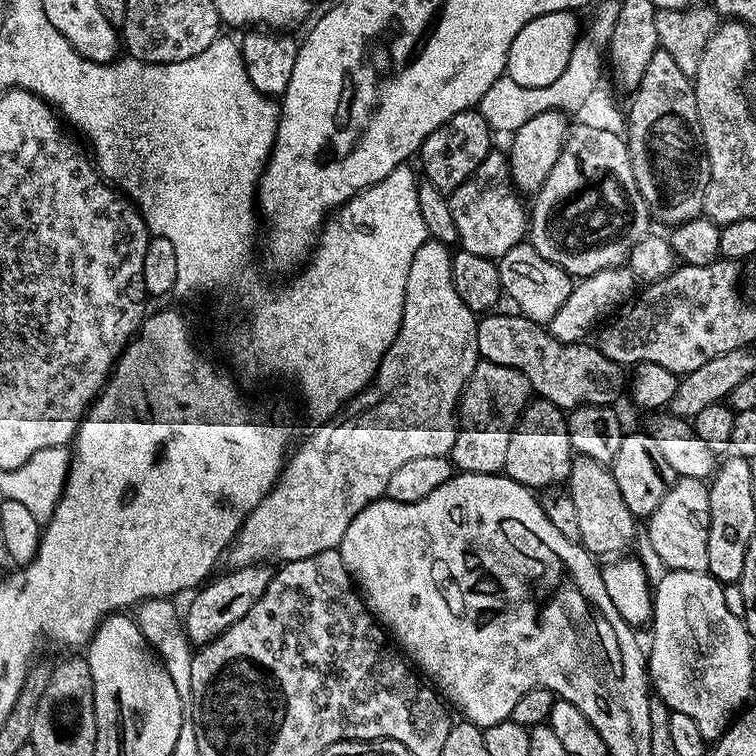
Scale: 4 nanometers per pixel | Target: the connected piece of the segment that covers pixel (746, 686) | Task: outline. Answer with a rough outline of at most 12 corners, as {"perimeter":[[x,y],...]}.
{"perimeter":[[707,572],[654,586],[655,695],[704,740],[752,692],[752,636]]}

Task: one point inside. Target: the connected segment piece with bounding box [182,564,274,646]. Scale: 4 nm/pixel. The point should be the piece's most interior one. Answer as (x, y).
(219, 603)

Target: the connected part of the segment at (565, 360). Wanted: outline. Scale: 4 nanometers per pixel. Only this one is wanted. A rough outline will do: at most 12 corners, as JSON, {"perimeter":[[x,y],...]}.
{"perimeter":[[519,314],[479,317],[480,360],[571,410],[615,405],[626,372]]}

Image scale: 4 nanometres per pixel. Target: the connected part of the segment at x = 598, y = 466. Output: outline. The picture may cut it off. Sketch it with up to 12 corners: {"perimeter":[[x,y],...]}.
{"perimeter":[[573,455],[566,495],[579,543],[612,558],[638,520],[609,465]]}

